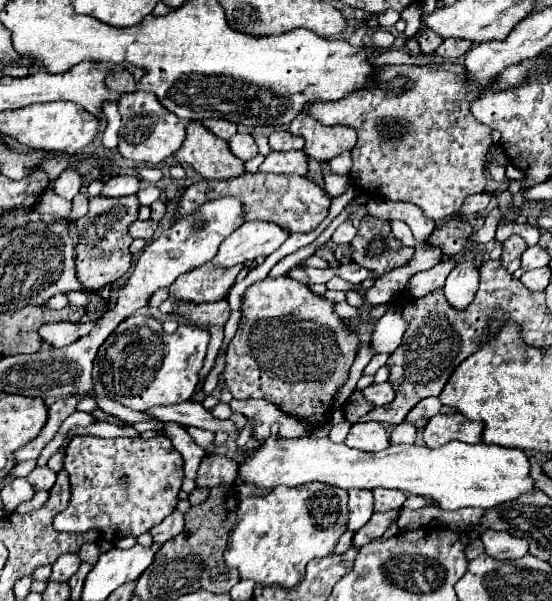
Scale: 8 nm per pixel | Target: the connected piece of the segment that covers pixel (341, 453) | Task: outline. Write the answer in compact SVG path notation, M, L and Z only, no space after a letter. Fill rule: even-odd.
M271 436L263 446L245 454L239 470L243 482L257 484L261 488L275 488L279 484L299 486L305 482L325 482L343 490L395 488L405 494L435 500L441 510L457 510L465 506L489 510L535 490L533 480L529 478L529 460L525 452L503 446L487 446L483 442L449 442L435 450L417 444L391 444L381 452L363 452L345 444L335 444L329 438L303 436L287 440Z

